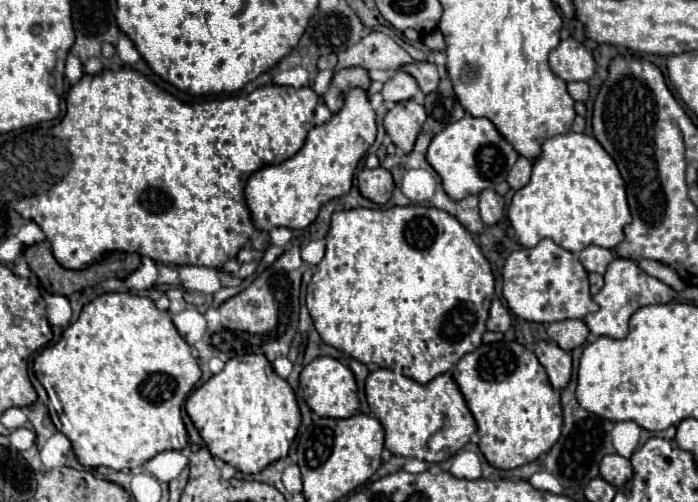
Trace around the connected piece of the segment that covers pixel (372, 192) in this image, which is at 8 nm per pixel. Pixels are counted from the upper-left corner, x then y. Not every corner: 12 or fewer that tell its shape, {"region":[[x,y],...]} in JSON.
{"region":[[384,167],[362,169],[358,189],[366,199],[384,205],[394,181]]}

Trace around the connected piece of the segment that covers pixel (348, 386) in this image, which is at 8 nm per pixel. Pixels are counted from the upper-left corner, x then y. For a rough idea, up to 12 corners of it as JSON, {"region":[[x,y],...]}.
{"region":[[332,357],[300,373],[308,407],[346,419],[358,409],[354,373]]}

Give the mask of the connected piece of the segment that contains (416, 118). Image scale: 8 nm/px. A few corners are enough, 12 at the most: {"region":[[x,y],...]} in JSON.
{"region":[[416,101],[396,103],[384,117],[392,143],[410,153],[426,121]]}

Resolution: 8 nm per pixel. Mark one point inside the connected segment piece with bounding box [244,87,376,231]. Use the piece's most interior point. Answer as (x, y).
(290, 195)

